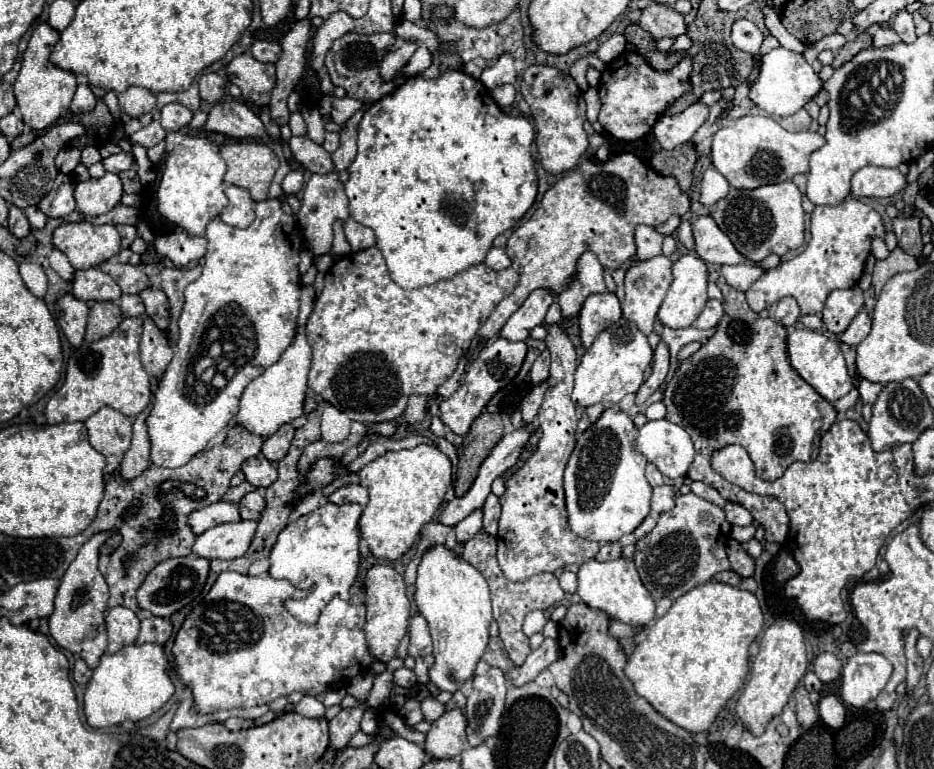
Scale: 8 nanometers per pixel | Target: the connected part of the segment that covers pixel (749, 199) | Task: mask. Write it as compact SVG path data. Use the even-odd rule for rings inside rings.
M792 181L764 185L752 191L730 189L728 195L716 203L712 217L720 225L720 229L724 229L736 249L744 253L744 257L752 261L762 261L772 251L784 255L804 243L802 197L802 191Z

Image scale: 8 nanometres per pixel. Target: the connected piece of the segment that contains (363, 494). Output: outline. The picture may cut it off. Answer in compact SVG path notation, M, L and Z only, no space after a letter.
M342 485L340 489L336 489L330 497L330 503L336 505L344 505L344 503L358 503L358 505L366 505L368 503L368 491L362 485Z

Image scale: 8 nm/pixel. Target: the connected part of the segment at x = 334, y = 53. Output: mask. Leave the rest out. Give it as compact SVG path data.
M346 33L344 37L336 39L332 49L326 55L326 69L332 77L332 83L336 87L344 87L348 97L374 103L380 97L392 93L396 89L396 81L384 81L380 77L380 61L388 53L388 47L394 45L392 33L374 33L374 35L358 35L358 33Z

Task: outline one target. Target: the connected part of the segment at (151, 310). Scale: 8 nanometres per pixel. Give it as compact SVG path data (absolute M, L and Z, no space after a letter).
M150 287L150 289L144 289L140 293L140 299L146 307L146 315L156 323L156 327L168 335L168 321L170 321L170 309L168 309L168 297L164 291L156 289L156 287Z

